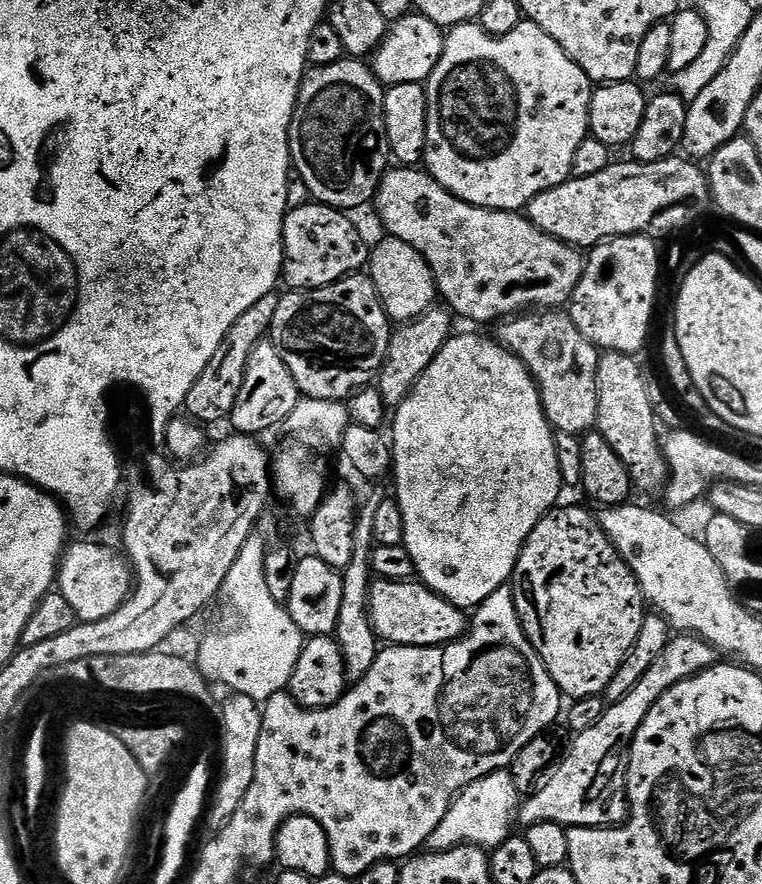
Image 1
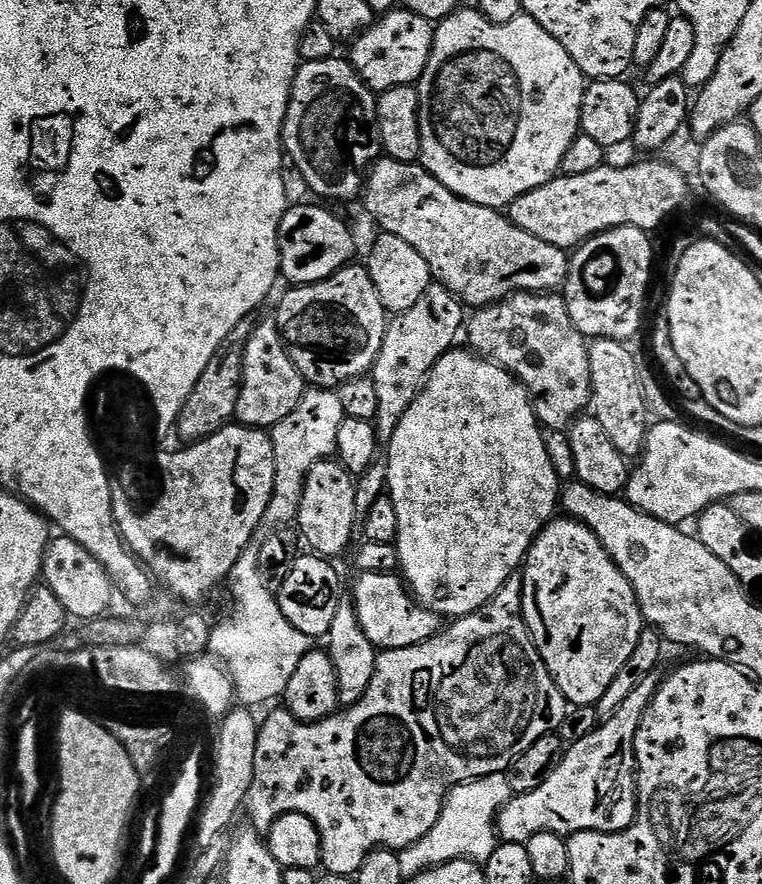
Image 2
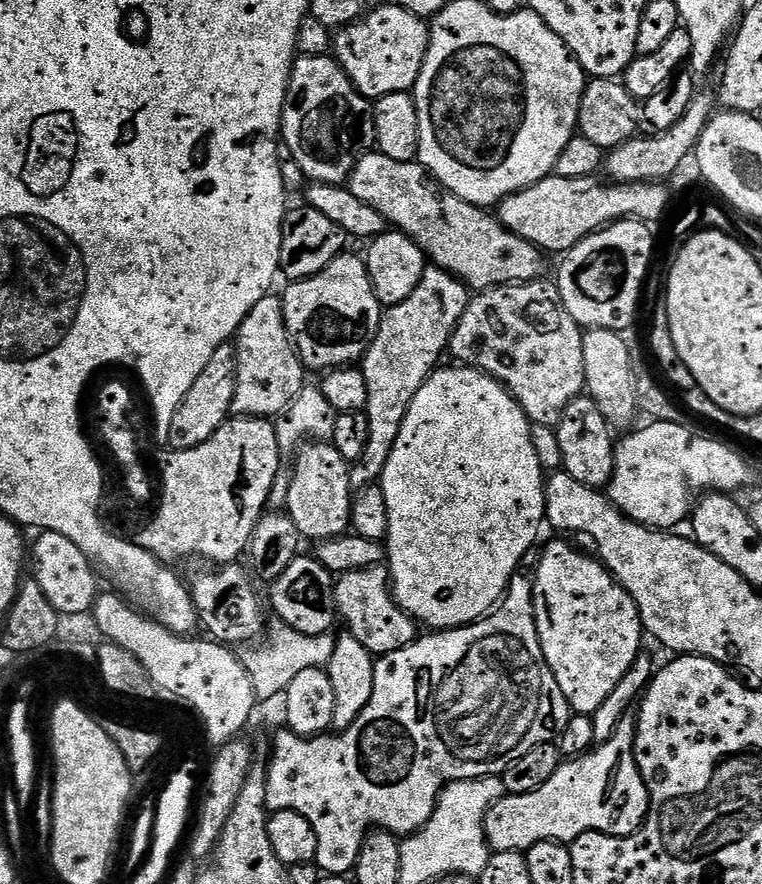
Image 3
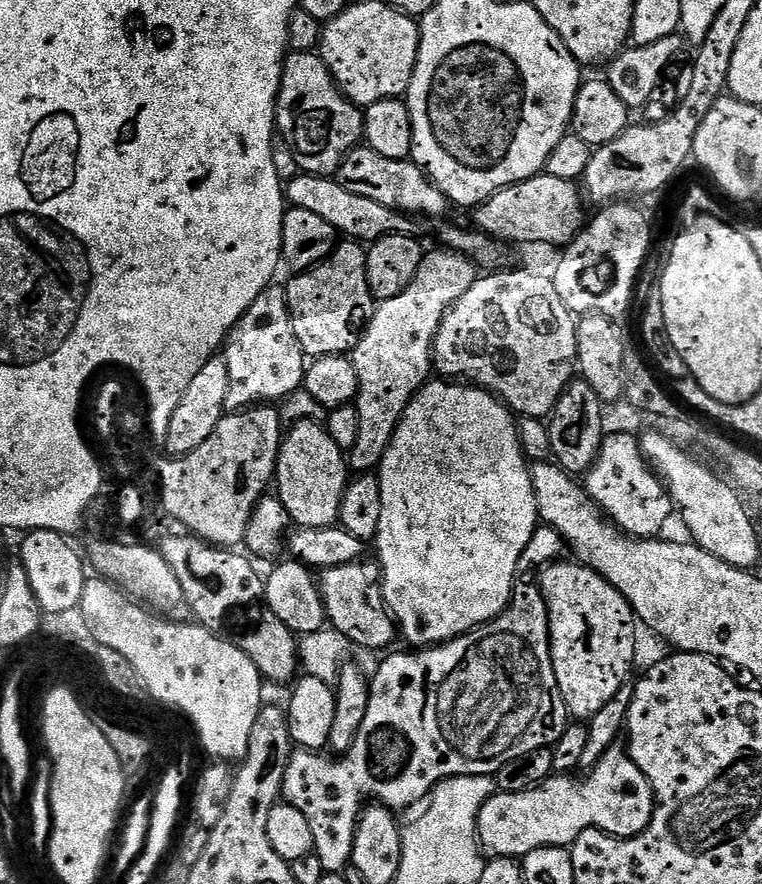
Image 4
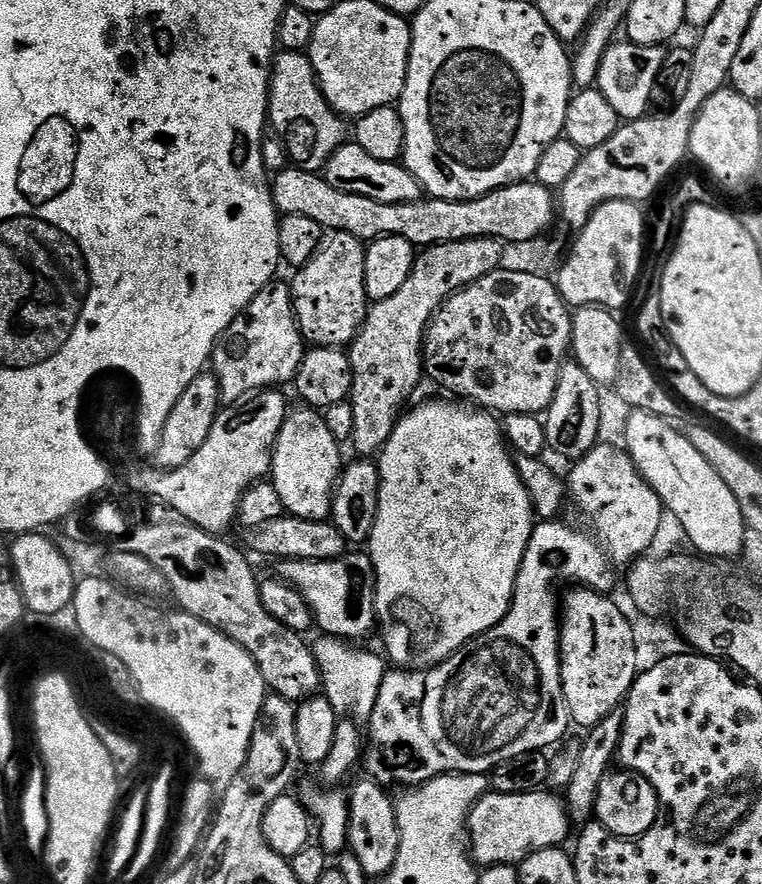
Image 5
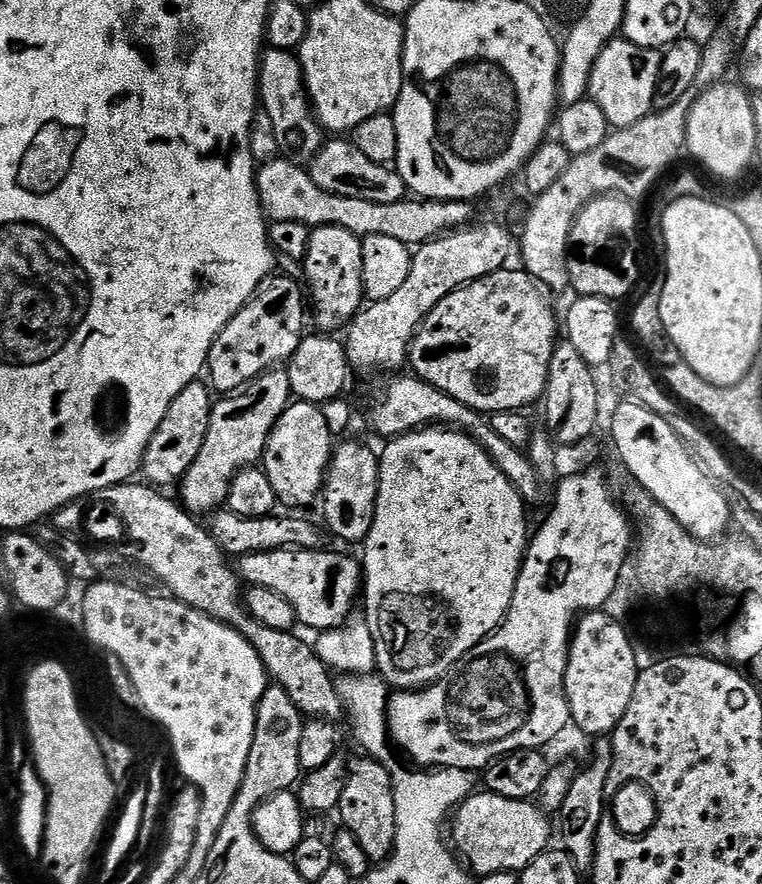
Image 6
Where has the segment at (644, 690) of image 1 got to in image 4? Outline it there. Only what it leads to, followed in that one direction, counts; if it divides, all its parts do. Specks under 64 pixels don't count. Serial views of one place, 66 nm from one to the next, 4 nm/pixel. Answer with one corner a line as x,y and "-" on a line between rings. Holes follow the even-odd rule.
617,742
602,754
602,758
593,768
587,769
585,780
574,779
568,774
556,774
544,781
536,788
525,792
502,792
497,791
482,806
480,816
476,819
476,835
479,839
481,849
489,857
510,856
523,858
539,848
568,848
578,838
578,834
589,830
606,832
609,836
627,838
638,836
648,829
648,823
652,820
654,797
652,787
638,770
638,766
630,758
627,747

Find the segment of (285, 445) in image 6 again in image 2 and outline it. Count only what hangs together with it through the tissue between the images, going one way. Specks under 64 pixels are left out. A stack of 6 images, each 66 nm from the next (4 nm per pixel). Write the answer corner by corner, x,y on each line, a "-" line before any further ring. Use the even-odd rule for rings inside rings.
339,459
319,460
304,478
304,493
300,498
300,509
296,515
295,527
303,543
309,544
315,555
325,558
337,558
348,547
351,549
352,535
357,535
358,521
354,494
356,480
351,472
344,469

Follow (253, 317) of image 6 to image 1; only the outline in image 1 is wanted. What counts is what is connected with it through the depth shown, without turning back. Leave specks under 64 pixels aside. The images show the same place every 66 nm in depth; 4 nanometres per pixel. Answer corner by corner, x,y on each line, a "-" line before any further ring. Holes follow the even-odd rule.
271,339
260,341
254,350
250,350
250,362
246,362
246,378
242,378
242,390
238,393
238,402
234,402
230,413
231,431
242,436
263,437
263,432
276,428
287,421
290,410
298,406
302,399
294,374
286,370
282,354
273,346

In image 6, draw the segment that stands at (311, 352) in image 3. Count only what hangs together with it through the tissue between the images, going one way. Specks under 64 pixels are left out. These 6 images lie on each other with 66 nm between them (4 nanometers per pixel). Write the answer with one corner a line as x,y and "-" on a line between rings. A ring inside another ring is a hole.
322,226
312,228
308,253
304,255
303,279
310,297
310,316
316,319
321,333
336,334
347,329
352,320
365,307
362,286
362,246
363,239
342,226
-
308,279
308,284
307,280

